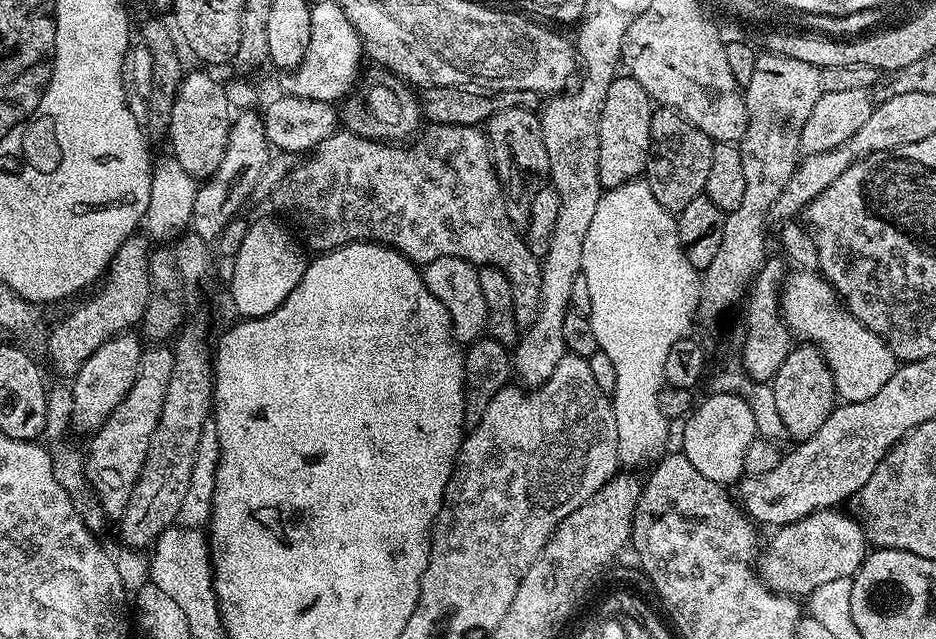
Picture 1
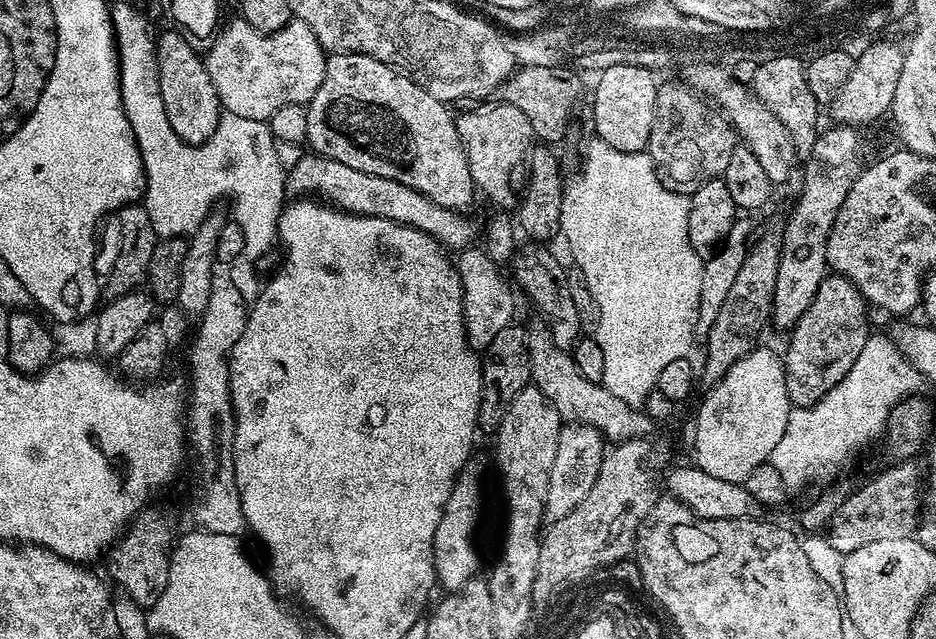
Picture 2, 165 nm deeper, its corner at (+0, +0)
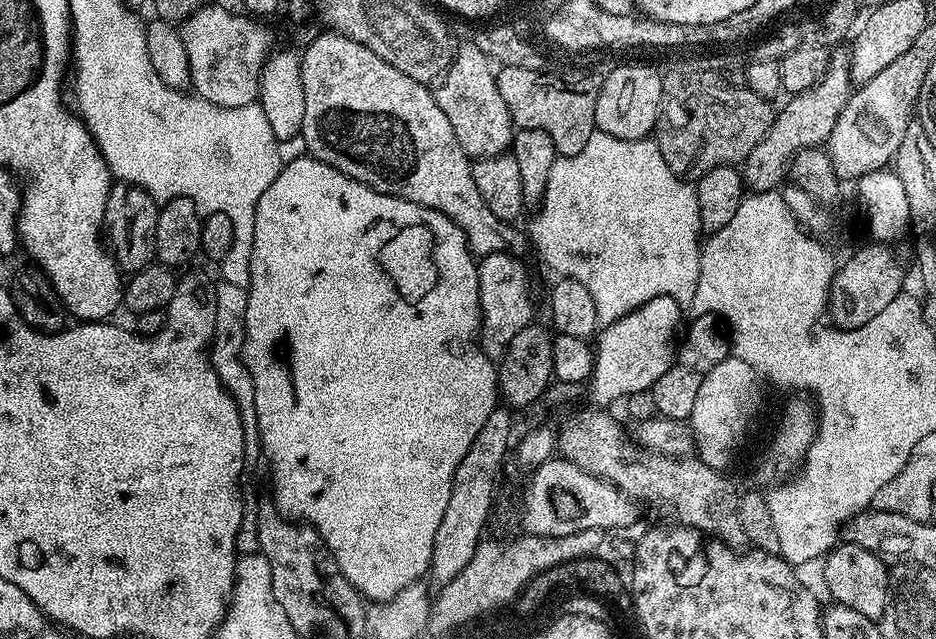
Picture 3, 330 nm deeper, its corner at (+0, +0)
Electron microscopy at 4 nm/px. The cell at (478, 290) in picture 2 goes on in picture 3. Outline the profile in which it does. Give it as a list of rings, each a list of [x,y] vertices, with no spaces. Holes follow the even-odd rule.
[[[499,252],[479,257],[478,298],[480,299],[480,348],[491,360],[498,362],[506,354],[510,342],[521,330],[533,323],[532,284],[528,281],[528,268],[519,255]]]

